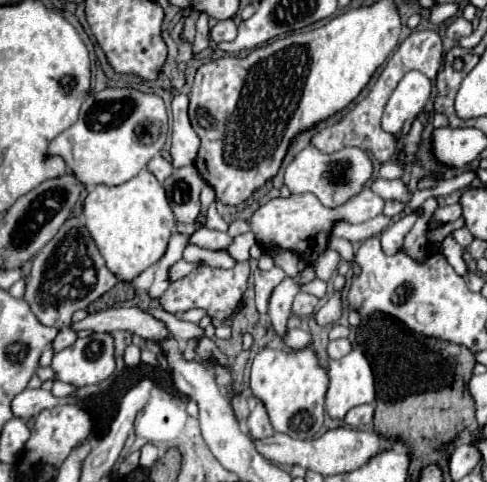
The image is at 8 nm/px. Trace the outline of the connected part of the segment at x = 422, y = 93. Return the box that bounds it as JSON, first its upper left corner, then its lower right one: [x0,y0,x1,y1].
[383,71,431,133]

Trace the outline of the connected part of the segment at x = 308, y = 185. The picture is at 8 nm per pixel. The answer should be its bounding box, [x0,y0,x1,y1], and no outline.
[285,145,373,207]

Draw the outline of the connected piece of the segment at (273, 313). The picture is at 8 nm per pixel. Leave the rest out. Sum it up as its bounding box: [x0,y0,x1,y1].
[269,267,315,337]

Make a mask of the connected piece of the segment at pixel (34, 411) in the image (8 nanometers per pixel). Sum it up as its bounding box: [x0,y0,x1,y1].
[11,389,61,421]

